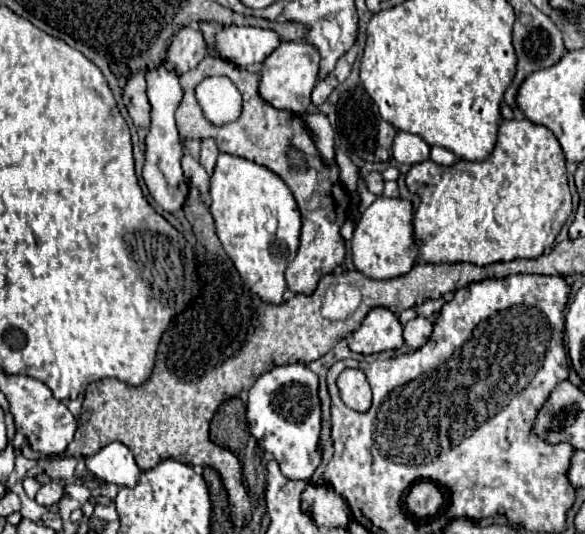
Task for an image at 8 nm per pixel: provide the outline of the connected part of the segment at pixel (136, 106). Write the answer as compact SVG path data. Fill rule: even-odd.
M133 74L127 80L125 92L123 92L123 102L135 122L135 126L149 128L151 124L151 104L145 94L145 76L143 74Z

